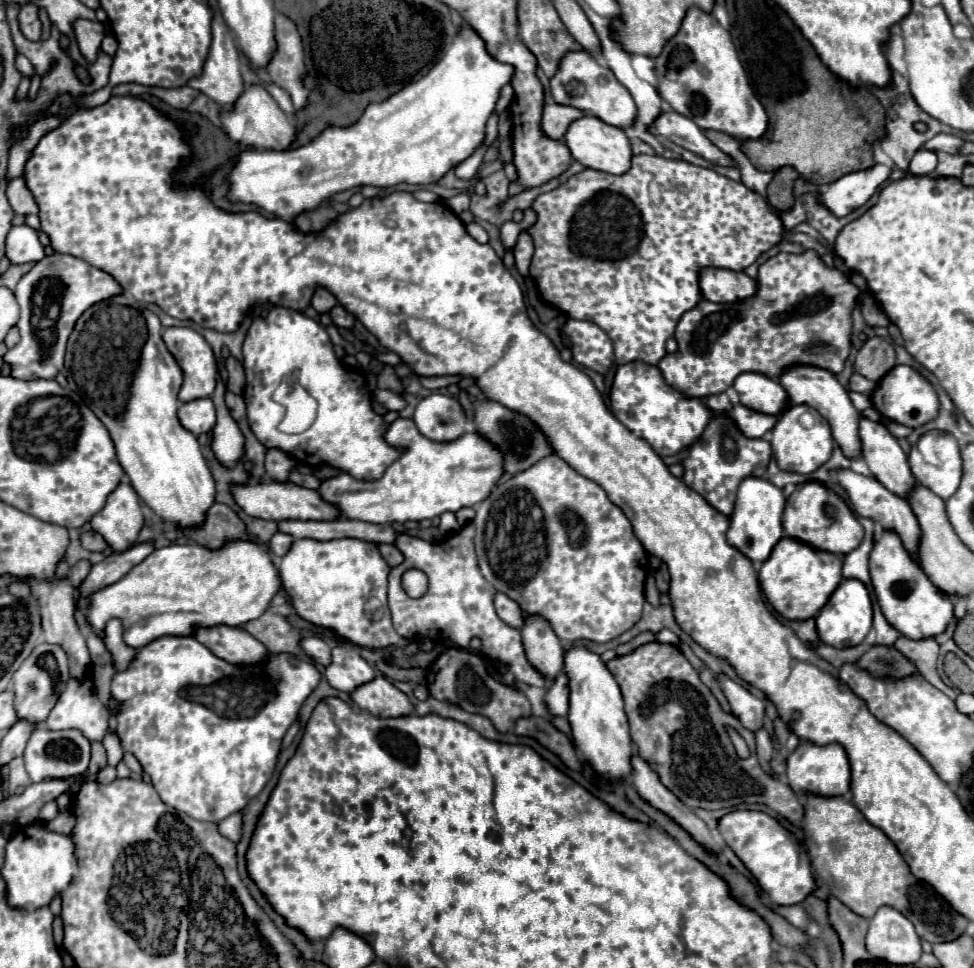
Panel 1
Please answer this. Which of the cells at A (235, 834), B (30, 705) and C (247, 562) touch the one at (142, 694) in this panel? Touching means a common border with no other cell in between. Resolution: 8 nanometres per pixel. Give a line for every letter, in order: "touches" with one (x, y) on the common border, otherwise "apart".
A: touches (229, 815)
B: apart
C: touches (165, 635)

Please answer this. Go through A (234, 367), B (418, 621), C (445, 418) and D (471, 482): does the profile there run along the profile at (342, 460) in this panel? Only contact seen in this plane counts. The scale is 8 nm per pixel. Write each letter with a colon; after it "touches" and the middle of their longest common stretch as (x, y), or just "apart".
A: touches (245, 378)
B: apart
C: apart
D: touches (386, 468)

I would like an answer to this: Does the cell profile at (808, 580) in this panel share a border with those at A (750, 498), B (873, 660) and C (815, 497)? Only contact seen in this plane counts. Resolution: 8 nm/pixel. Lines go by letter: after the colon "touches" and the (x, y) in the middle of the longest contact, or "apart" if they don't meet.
A: touches (773, 549)
B: apart
C: touches (809, 544)

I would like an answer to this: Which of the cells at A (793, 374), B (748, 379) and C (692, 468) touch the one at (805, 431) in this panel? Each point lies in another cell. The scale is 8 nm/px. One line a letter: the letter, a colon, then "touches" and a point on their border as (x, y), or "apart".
A: touches (820, 415)
B: touches (783, 409)
C: touches (771, 449)

